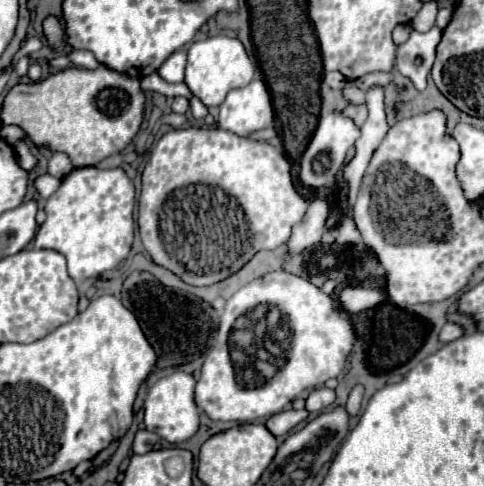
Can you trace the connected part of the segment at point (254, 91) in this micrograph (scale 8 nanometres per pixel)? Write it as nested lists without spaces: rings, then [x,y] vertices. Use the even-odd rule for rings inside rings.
[[[253,80],[245,88],[231,90],[221,104],[219,126],[239,136],[249,136],[273,124],[273,106],[263,80]]]

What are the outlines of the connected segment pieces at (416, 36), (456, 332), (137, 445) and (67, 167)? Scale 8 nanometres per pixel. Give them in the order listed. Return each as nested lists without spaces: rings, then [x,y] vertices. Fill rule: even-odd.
[[[433,26],[429,32],[411,30],[405,44],[397,48],[397,70],[407,76],[417,90],[425,90],[427,76],[435,60],[435,46],[441,40],[441,30]]]
[[[445,324],[445,328],[443,328],[441,334],[439,334],[439,340],[441,340],[441,342],[451,342],[451,340],[459,338],[461,334],[463,334],[463,330],[461,330],[457,324]]]
[[[139,430],[135,434],[135,440],[133,440],[133,452],[135,454],[145,454],[149,450],[153,450],[153,446],[157,444],[159,436],[155,432],[149,432],[149,430]]]
[[[53,154],[49,160],[49,174],[63,180],[67,174],[71,174],[71,170],[75,170],[75,166],[71,164],[71,160],[67,158],[67,154]]]

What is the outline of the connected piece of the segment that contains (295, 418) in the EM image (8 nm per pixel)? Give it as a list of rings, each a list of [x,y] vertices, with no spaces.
[[[283,410],[283,412],[277,412],[271,418],[267,418],[265,426],[273,436],[283,436],[291,428],[295,428],[301,420],[305,420],[307,416],[309,416],[307,410]]]

